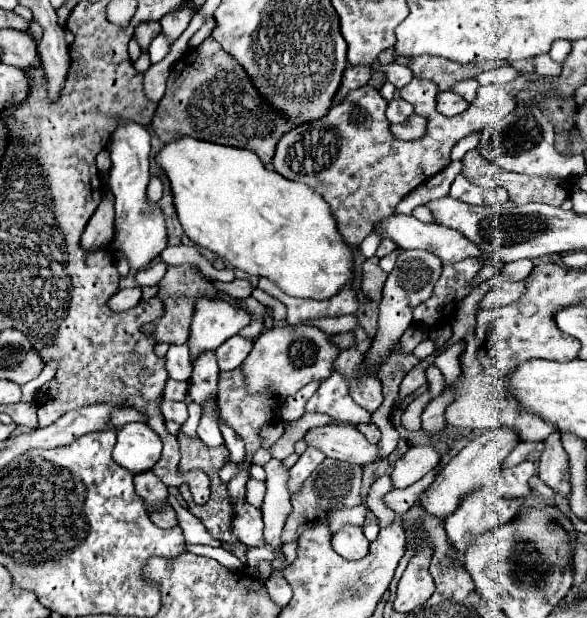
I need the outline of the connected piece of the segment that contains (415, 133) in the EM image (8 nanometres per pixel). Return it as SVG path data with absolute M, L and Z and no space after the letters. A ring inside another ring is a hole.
M411 114L409 120L401 124L391 124L391 132L399 140L419 140L423 138L423 118L417 114Z

